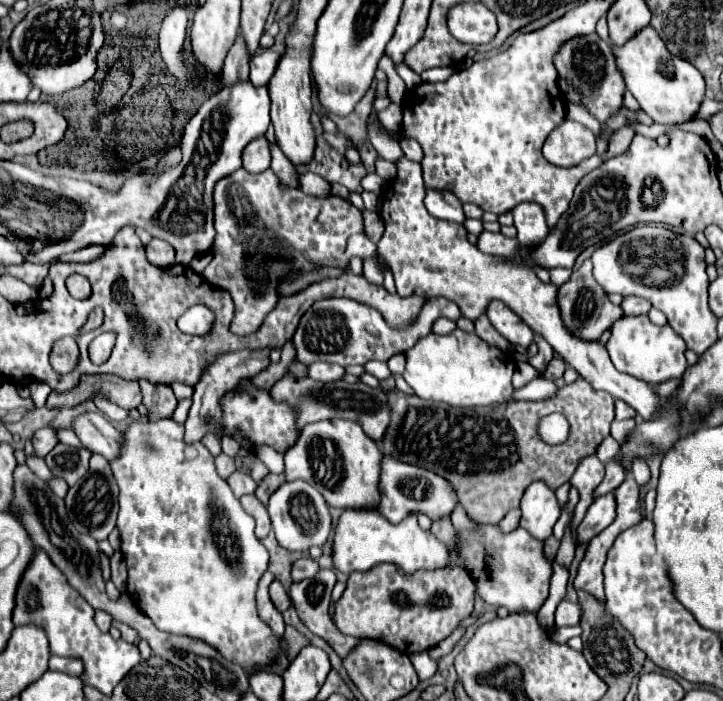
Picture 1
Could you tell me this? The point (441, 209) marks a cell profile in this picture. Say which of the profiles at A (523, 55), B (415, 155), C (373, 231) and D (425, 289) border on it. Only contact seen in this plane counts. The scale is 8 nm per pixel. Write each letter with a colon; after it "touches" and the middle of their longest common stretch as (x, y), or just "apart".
A: touches (448, 190)
B: apart
C: apart
D: touches (436, 217)

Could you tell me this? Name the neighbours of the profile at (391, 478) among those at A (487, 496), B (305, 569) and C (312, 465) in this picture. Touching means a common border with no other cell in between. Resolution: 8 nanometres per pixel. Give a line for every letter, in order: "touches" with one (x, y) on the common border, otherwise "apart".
A: touches (426, 469)
B: apart
C: touches (378, 481)

